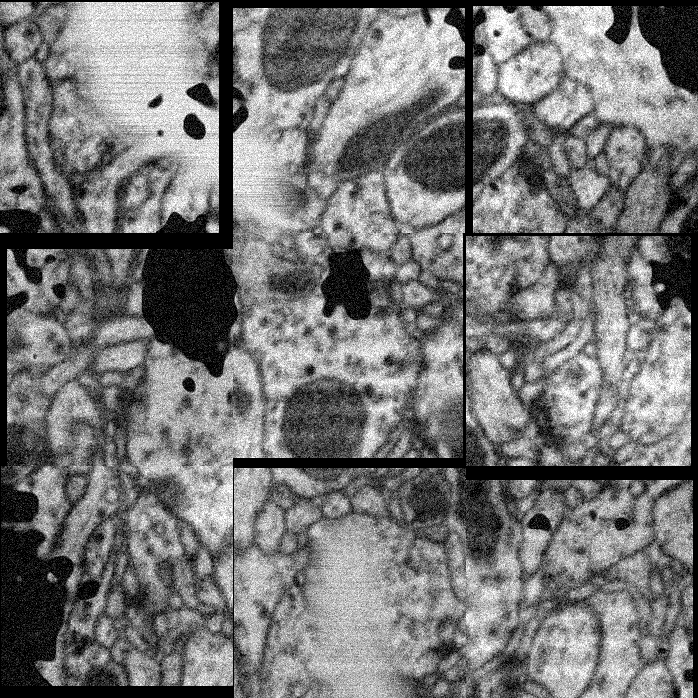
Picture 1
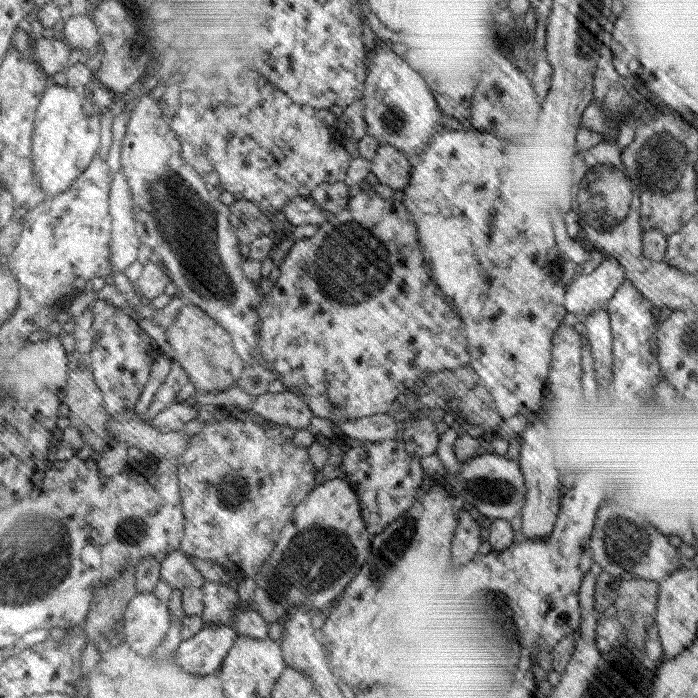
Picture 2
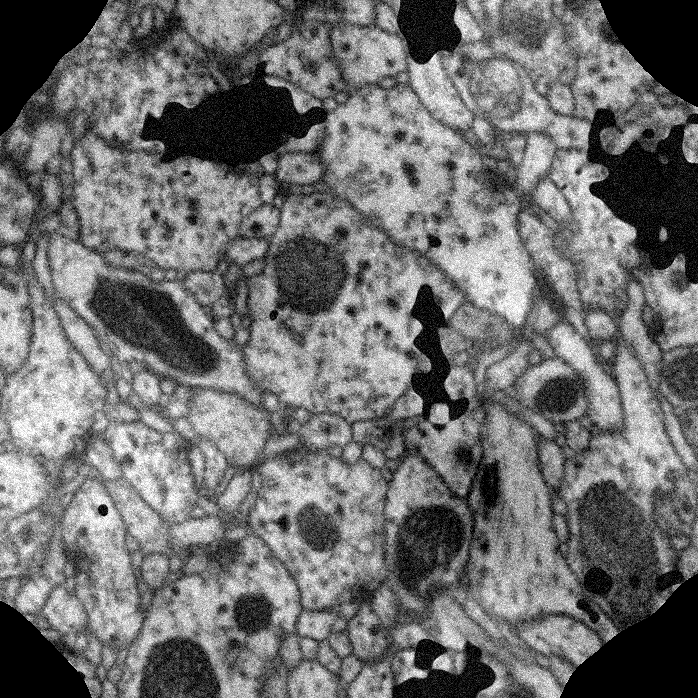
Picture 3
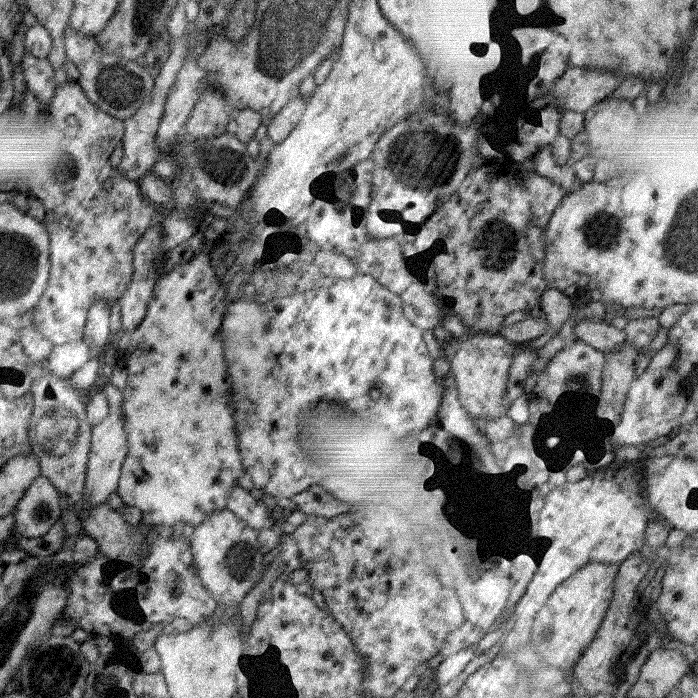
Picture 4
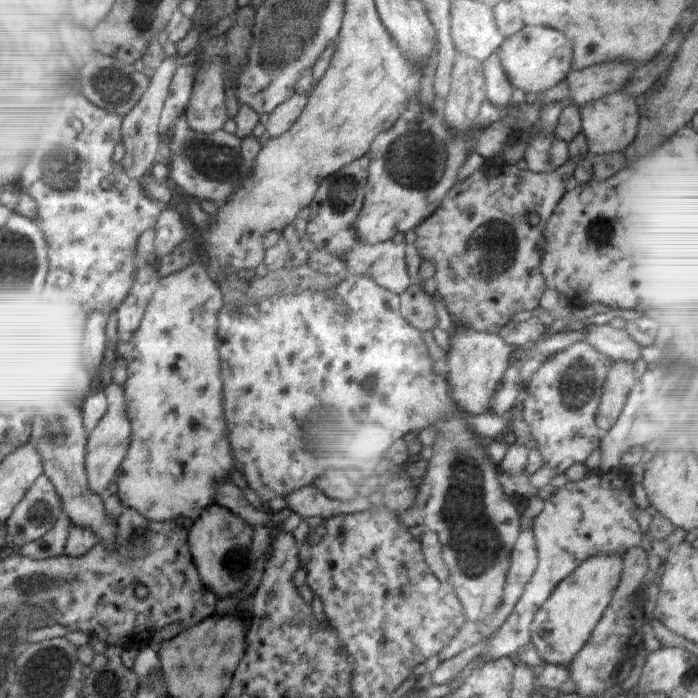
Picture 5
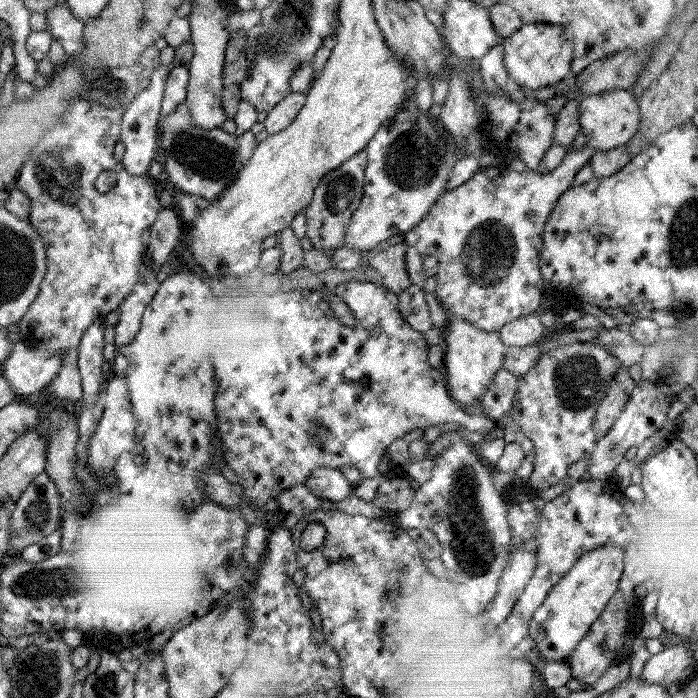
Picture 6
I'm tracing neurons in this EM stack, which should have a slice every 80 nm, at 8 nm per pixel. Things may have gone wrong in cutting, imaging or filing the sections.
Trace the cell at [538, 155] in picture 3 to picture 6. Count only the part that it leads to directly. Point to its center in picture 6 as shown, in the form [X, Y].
[28, 370]

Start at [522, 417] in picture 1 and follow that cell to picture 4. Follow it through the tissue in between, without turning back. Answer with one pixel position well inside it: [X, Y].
[481, 367]

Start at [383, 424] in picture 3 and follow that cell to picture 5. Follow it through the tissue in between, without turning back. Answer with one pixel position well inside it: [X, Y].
[386, 263]

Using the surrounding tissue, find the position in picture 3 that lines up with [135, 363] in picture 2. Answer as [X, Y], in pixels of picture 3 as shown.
[171, 468]

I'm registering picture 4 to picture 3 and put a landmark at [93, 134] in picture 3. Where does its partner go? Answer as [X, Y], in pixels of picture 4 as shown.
[379, 682]

